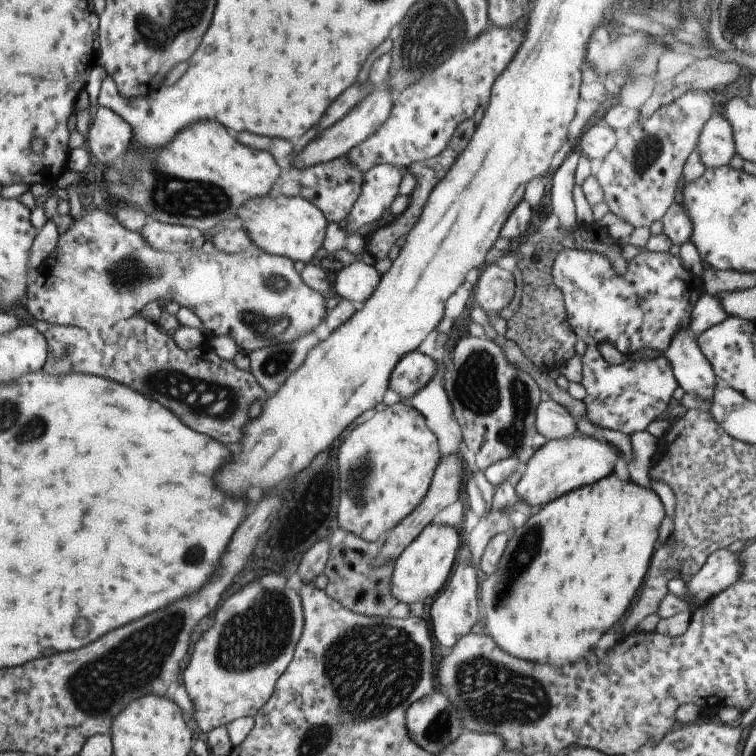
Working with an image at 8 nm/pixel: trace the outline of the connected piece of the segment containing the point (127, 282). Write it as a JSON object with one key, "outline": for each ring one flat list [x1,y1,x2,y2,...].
{"outline":[[101,210,81,214,79,220,68,224,69,230,59,235,55,248,41,266,39,275,33,275,27,286,25,308,35,320,50,325,73,325,86,331,107,330,125,317,139,314,147,302,156,300,161,305,173,300,179,306,192,310,201,321,208,336,229,336,238,351,248,354,278,340,291,342,314,331,325,317,325,297,309,288,295,271,294,261,281,255,270,255,251,246,237,254,215,249,211,253,187,249,178,253,156,251,146,246,136,231,120,226,115,218]]}

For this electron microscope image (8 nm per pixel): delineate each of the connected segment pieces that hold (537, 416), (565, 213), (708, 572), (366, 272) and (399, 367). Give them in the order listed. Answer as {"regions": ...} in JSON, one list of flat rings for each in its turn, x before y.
{"regions":[[[553,400,539,401,534,412,534,427,547,440,569,438,577,431,569,412]],[[571,151,561,162,551,178,549,188,549,204,552,213,557,216,558,227,568,230,577,222,577,211,572,199,572,188,574,187,574,170,579,154]],[[717,549,708,556,703,566,684,584,685,590,687,590,687,596,679,598,673,593,665,593,665,596,659,601,656,610,657,616,660,619,668,619,676,614,693,614,693,612,701,608,711,597,714,597,723,589,732,585,734,580,737,580,737,577,740,575,743,565,743,559,739,559,737,553,731,553,725,549]],[[353,261,337,271,333,288,342,299,349,302,363,302,374,291,379,277,380,274,373,266]],[[415,349,397,361,391,371,388,388,396,392,399,397,408,399,425,386,437,372,436,362]]]}

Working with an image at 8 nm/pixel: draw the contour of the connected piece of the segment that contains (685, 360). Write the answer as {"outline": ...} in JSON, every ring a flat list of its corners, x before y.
{"outline":[[688,328,676,330,664,356,684,392,696,394,699,388,711,388,716,383,717,378,709,361,703,356,695,336]]}

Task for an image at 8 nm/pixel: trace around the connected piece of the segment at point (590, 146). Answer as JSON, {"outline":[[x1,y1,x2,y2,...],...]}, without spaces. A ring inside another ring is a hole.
{"outline":[[597,120,581,135,579,140,581,154,588,158,595,158,595,160,603,160,617,142,614,131,608,125,607,120]]}

